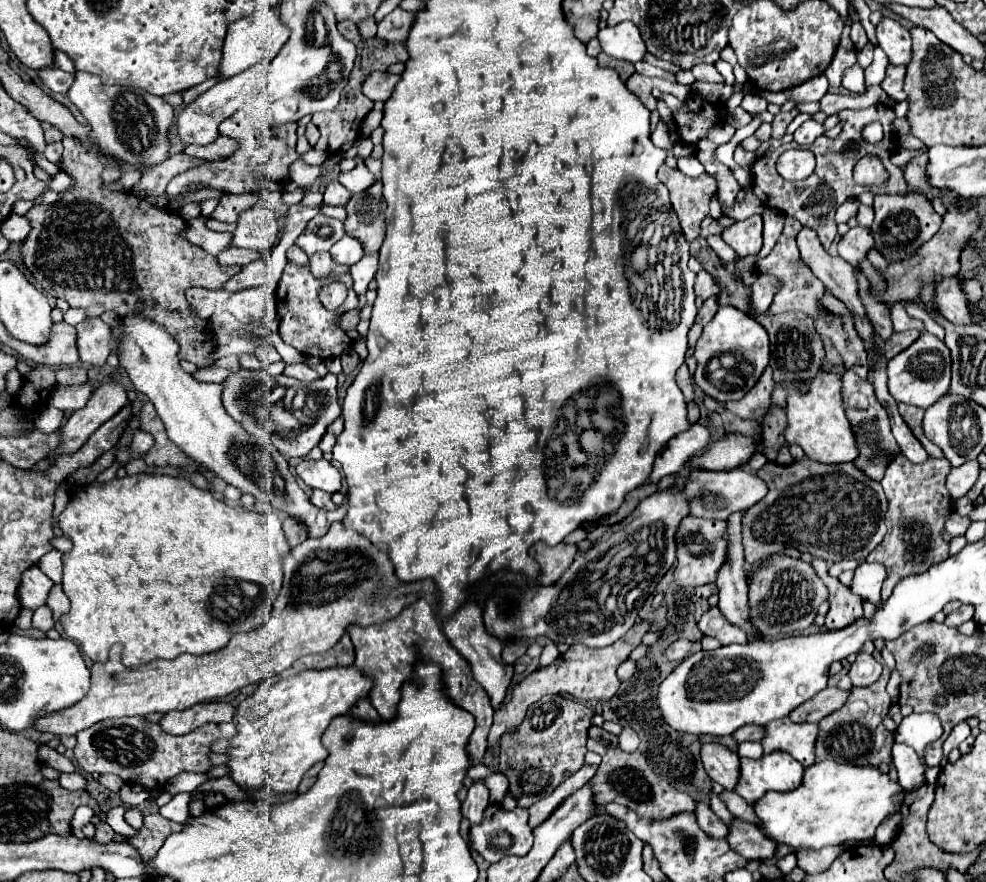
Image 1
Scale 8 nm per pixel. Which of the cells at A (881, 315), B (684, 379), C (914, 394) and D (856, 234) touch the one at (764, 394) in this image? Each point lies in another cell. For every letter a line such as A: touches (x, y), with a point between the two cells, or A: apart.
A: apart
B: apart
C: apart
D: apart

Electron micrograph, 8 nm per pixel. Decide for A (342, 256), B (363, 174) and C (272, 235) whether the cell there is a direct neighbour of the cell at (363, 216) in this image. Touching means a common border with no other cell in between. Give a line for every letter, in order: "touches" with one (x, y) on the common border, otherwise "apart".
A: touches (359, 240)
B: touches (366, 188)
C: apart

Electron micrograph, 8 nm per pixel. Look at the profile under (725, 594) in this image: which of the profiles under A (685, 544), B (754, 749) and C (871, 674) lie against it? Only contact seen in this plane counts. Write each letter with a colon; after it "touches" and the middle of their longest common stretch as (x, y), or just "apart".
A: touches (727, 551)
B: apart
C: apart

